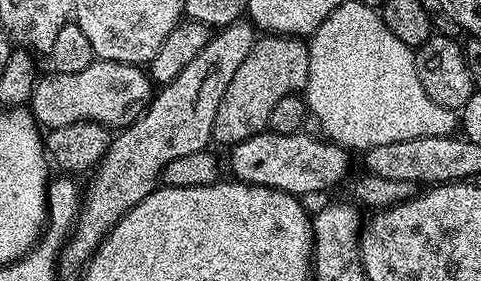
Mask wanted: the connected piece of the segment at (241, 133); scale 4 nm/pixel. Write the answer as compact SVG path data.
M262 35L255 40L248 59L236 67L224 99L216 110L213 140L225 147L233 147L257 133L267 132L272 115L272 107L280 103L289 93L301 94L308 79L309 44L300 37L285 35Z

